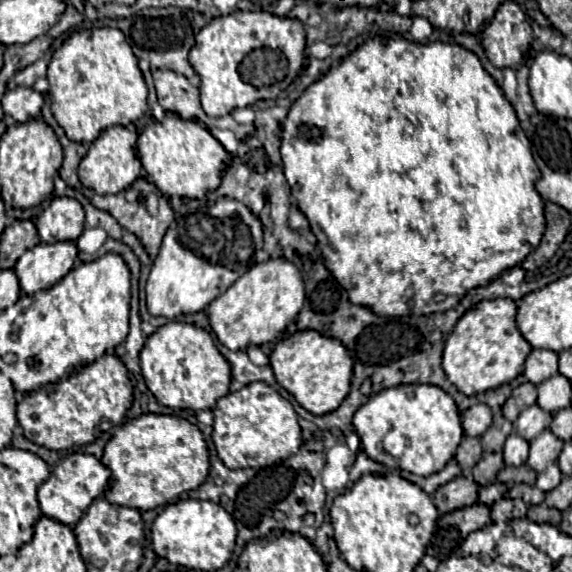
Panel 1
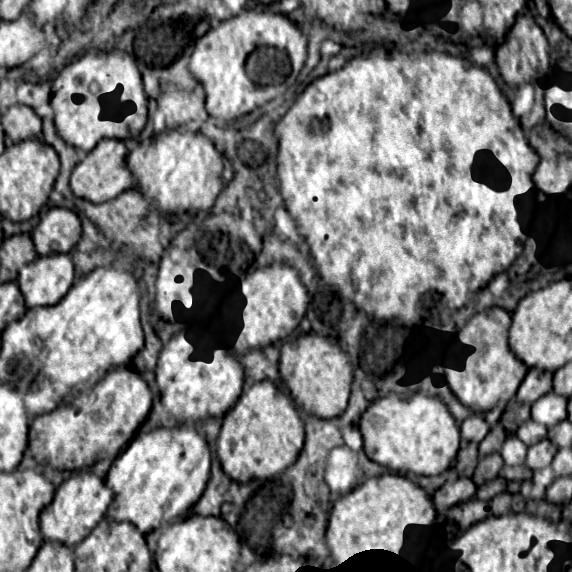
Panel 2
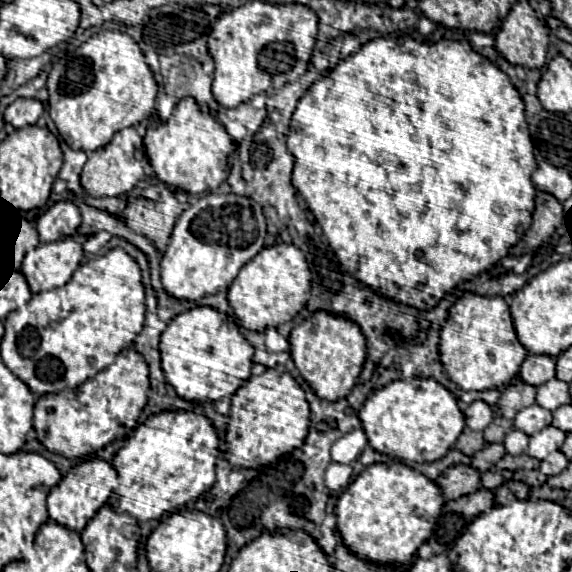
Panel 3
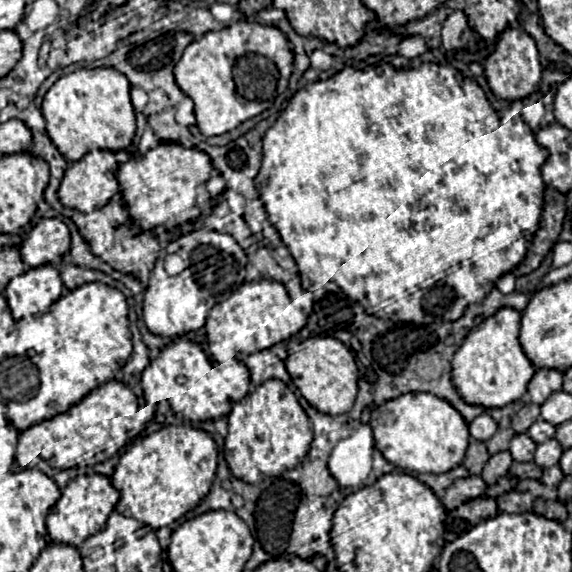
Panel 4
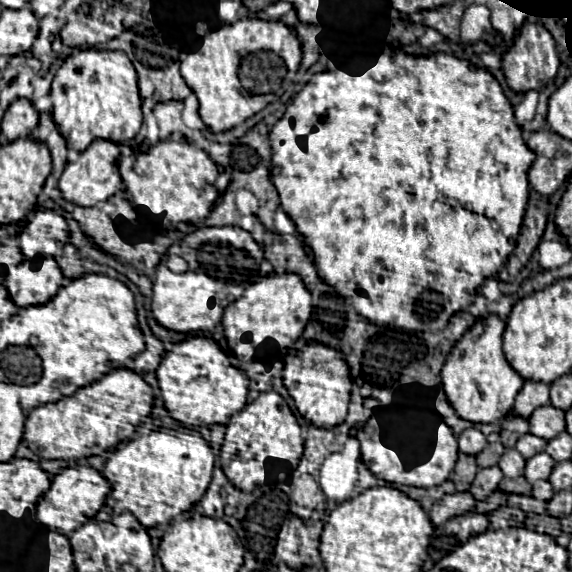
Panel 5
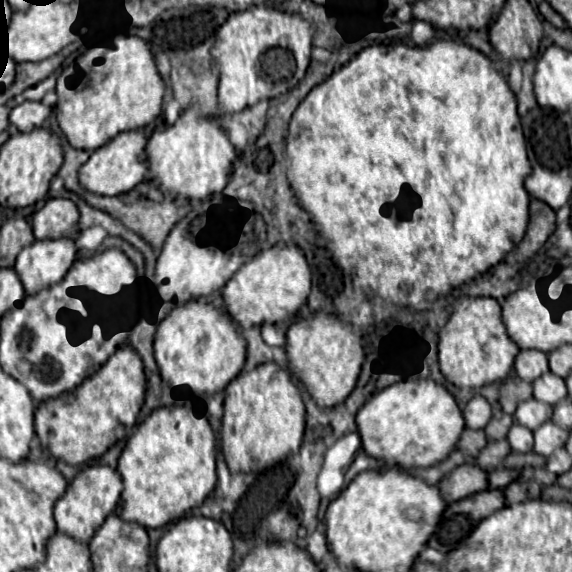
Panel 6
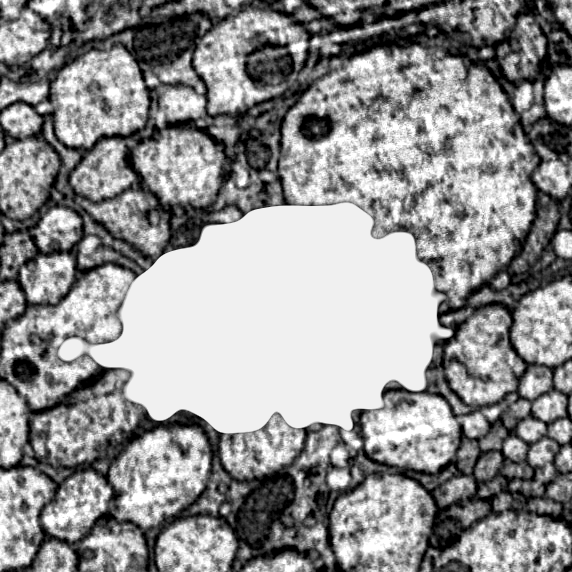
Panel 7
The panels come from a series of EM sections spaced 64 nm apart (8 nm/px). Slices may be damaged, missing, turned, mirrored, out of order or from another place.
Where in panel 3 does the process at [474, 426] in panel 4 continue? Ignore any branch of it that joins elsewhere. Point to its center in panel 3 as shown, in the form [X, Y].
[479, 415]

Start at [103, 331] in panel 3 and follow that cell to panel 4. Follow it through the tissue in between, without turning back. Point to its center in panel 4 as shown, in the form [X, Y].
[85, 339]

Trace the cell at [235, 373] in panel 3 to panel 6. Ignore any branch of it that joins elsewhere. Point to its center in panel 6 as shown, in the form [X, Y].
[196, 348]

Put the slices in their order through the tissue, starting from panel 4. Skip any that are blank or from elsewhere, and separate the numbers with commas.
4, 5, 2, 7, 1, 6, 3

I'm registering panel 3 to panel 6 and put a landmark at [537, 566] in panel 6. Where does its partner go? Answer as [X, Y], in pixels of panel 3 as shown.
[522, 568]

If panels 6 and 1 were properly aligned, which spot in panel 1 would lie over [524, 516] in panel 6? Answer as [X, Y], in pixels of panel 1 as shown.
[508, 532]

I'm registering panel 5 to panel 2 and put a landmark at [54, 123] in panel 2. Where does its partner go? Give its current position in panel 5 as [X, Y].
[51, 116]

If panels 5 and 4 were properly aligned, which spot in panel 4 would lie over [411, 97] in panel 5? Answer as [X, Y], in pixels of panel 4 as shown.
[398, 109]

